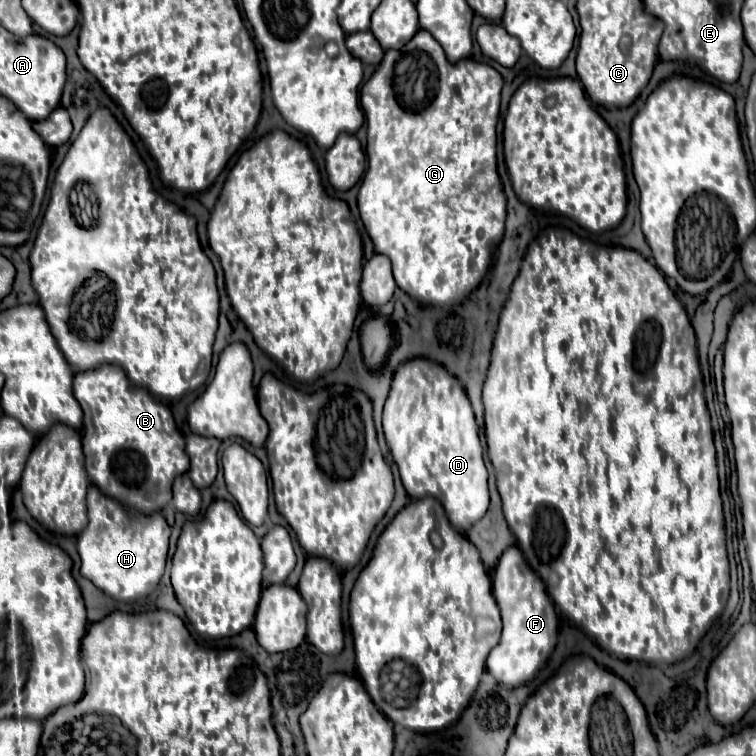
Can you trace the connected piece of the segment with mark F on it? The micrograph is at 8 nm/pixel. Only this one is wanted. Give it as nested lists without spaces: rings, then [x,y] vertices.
[[[510,545],[498,559],[492,577],[492,595],[500,607],[504,627],[500,643],[488,653],[486,667],[494,673],[496,681],[506,687],[524,685],[536,677],[538,669],[554,651],[558,629],[556,607],[546,593],[542,577],[530,569],[516,545]]]

